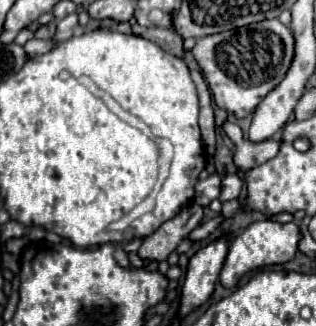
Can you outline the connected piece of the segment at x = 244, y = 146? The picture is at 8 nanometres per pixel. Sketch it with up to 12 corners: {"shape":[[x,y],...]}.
{"shape":[[224,124],[242,172],[278,154],[280,142],[244,142],[240,126]]}

